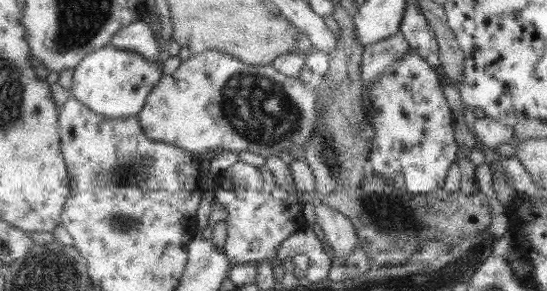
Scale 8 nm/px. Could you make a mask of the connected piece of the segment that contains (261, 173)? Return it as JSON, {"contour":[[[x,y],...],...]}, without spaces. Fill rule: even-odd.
{"contour":[[[238,162],[230,170],[226,170],[222,178],[222,182],[230,182],[230,186],[220,184],[219,188],[215,187],[214,200],[222,204],[228,212],[225,218],[227,239],[223,249],[232,267],[255,265],[260,260],[272,259],[283,240],[286,240],[299,228],[305,227],[303,218],[300,218],[298,200],[292,196],[292,193],[278,188],[274,181],[266,166],[256,168],[252,164]],[[268,208],[282,210],[282,212],[268,212]]]}

